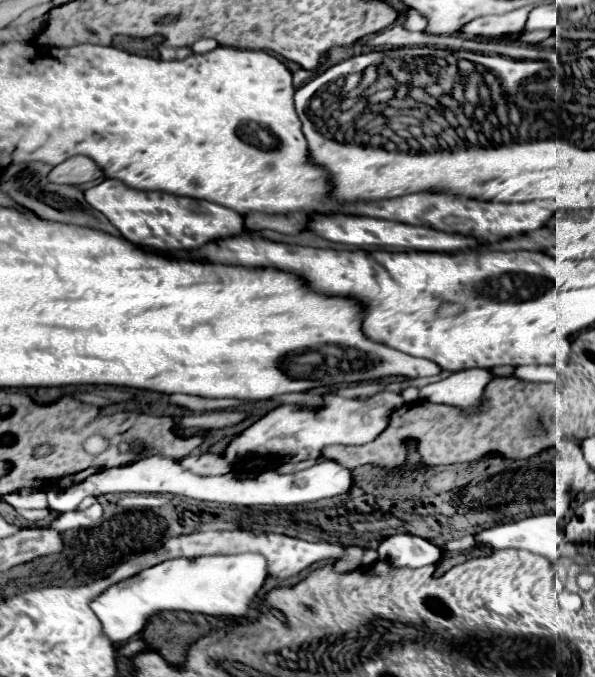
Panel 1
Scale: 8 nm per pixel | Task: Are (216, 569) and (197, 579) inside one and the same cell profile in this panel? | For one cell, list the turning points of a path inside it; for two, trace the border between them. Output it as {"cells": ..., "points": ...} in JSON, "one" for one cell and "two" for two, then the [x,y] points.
{"cells":"one","points":[[206,575]]}

